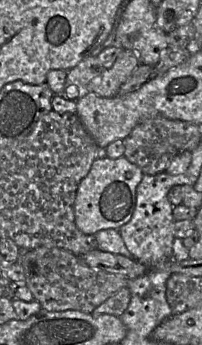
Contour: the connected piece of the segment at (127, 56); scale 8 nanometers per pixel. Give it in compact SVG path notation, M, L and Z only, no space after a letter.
M123 50L110 68L105 69L100 76L89 83L90 92L101 97L116 96L121 85L131 76L139 64L135 52Z

